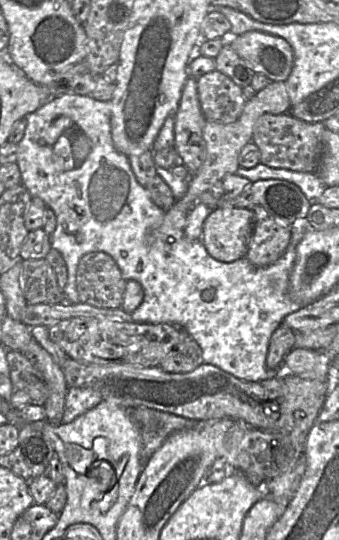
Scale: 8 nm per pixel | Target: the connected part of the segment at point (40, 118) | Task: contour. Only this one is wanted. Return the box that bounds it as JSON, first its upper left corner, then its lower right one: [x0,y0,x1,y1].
[17,93,313,381]

